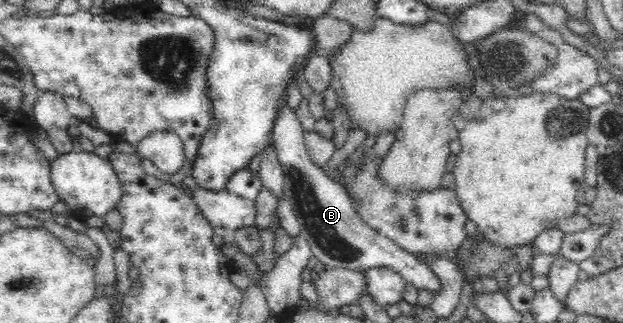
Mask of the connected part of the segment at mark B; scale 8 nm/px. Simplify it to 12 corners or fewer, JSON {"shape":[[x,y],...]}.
{"shape":[[284,104],[272,145],[299,235],[326,268],[387,267],[440,291],[414,254],[366,225],[314,165]]}

